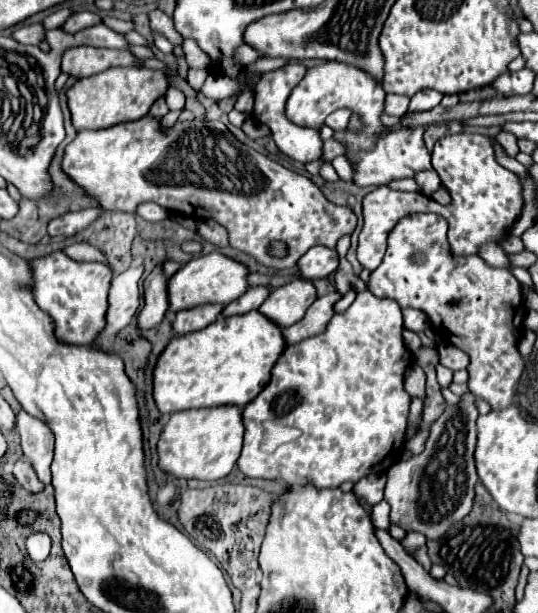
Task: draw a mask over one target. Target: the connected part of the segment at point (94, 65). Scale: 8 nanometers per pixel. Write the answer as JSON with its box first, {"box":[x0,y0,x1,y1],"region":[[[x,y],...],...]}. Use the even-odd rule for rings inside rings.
{"box":[61,46,135,78],"region":[[[89,46],[67,48],[61,56],[61,72],[75,78],[87,78],[111,66],[135,66],[135,56],[127,50],[89,48]]]}

